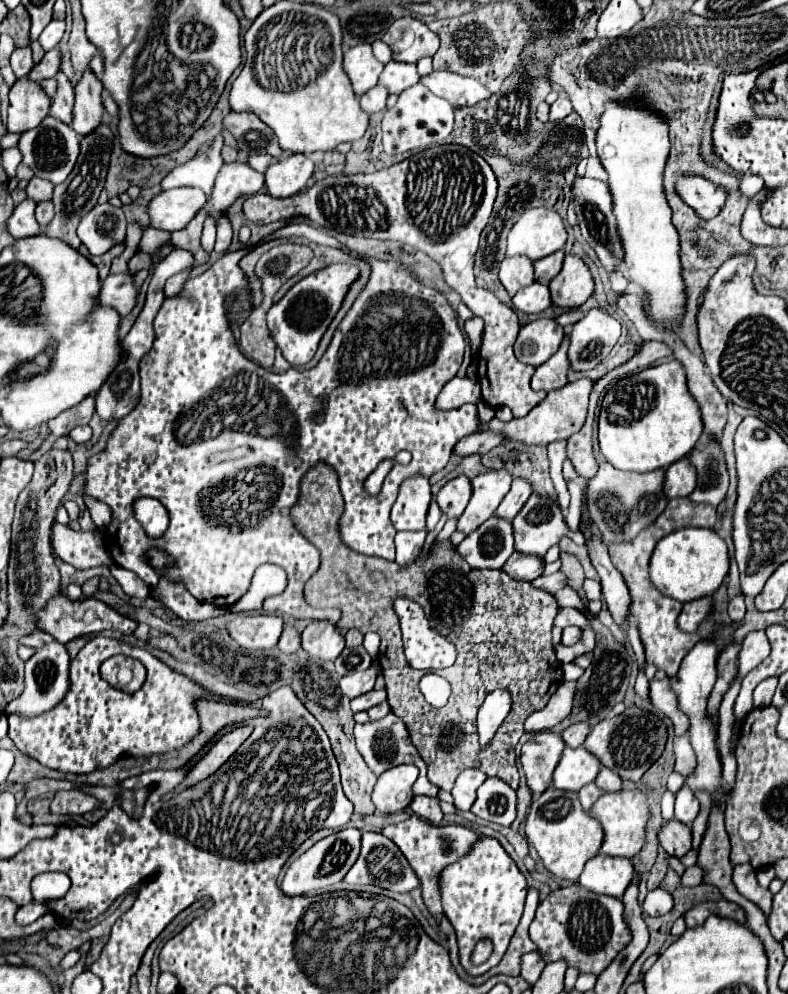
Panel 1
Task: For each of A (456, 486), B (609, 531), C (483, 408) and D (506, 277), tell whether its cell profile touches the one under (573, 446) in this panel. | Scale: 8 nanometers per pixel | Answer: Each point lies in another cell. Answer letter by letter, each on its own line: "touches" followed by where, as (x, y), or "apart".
A: apart
B: touches (595, 474)
C: apart
D: apart

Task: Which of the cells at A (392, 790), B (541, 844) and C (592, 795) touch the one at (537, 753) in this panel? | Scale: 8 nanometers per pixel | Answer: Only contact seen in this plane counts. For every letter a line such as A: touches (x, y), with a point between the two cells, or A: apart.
A: apart
B: touches (541, 792)
C: apart

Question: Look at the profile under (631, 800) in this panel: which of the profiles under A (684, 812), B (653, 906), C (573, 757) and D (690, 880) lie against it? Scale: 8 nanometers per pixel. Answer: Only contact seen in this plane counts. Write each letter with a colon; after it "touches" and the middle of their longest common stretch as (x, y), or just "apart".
A: apart
B: apart
C: apart
D: apart

